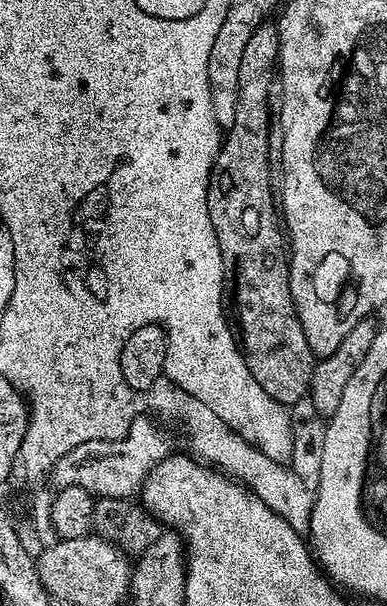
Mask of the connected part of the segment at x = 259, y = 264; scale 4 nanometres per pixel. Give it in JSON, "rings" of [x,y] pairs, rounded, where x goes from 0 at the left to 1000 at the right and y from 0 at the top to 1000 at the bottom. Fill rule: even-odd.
{"rings":[[[690,33],[672,46],[661,46],[661,53],[651,53],[638,76],[630,78],[630,99],[620,99],[615,127],[610,198],[599,198],[599,205],[581,216],[558,279],[543,285],[537,343],[548,356],[548,376],[568,403],[581,464],[589,467],[589,512],[610,540],[612,564],[641,614],[693,653],[749,673],[760,663],[793,655],[817,592],[796,568],[796,554],[786,554],[786,541],[770,526],[770,510],[755,495],[744,406],[734,398],[734,373],[713,338],[713,314],[711,309],[708,314],[698,309],[703,262],[693,251],[693,215],[703,206],[703,183],[693,172],[693,145],[713,125],[716,109],[718,46],[705,35]]]}

